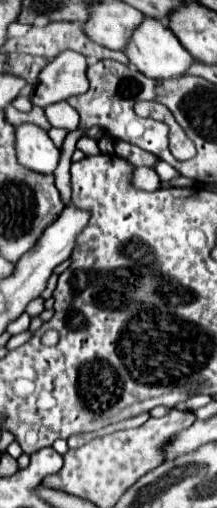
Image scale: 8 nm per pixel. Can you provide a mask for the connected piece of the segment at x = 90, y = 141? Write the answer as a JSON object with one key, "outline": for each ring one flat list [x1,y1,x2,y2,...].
{"outline":[[83,136,79,138,77,142,77,148,85,152,85,156,93,156,93,154,101,154,99,146,97,146,97,140,95,138,89,138,89,136]]}

